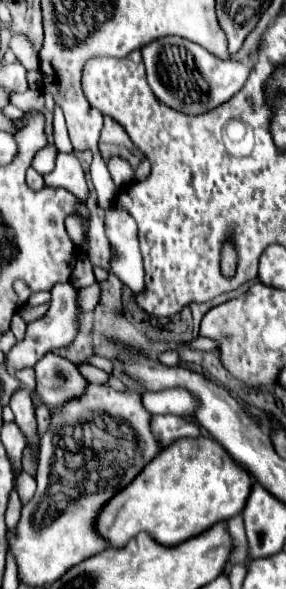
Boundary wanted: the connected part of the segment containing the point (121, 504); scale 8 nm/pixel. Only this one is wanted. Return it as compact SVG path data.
M183 438L171 444L171 448L163 448L141 472L135 476L135 480L119 490L109 502L103 504L99 510L99 516L95 518L95 530L111 548L123 548L131 538L135 538L139 532L147 532L157 544L161 546L177 546L189 538L195 538L209 530L211 526L229 520L237 516L245 500L249 496L253 478L251 474L237 464L221 444L209 438Z

